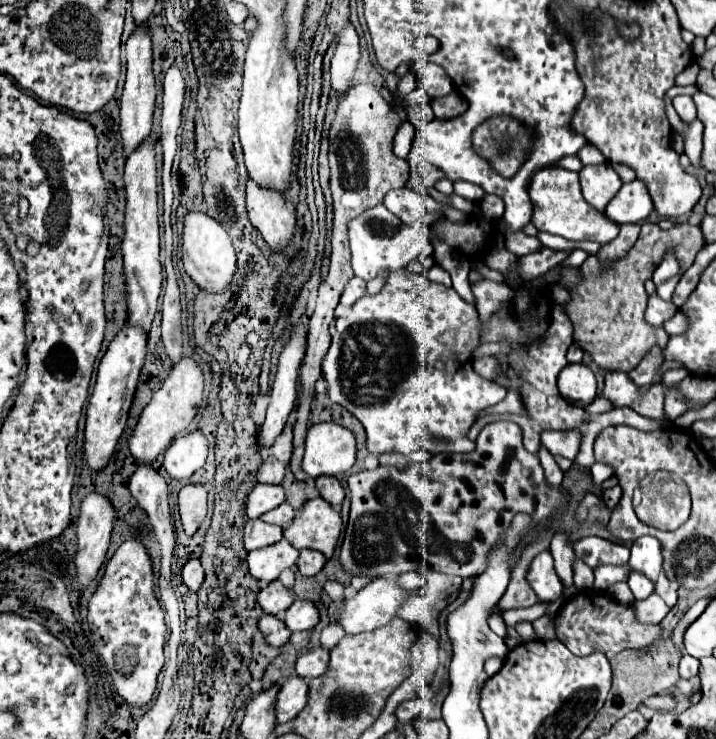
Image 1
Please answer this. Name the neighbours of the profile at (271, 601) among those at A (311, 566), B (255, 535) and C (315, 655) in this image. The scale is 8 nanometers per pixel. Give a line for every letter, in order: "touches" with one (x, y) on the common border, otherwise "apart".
A: apart
B: apart
C: apart

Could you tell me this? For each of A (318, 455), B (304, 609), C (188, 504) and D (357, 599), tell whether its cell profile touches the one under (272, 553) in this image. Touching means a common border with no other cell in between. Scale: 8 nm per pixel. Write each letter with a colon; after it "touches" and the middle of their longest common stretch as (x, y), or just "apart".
A: apart
B: apart
C: apart
D: apart

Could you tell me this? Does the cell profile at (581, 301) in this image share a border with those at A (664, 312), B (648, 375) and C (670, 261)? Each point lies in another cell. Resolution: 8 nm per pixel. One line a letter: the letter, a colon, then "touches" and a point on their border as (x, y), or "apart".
A: touches (645, 317)
B: touches (644, 356)
C: touches (662, 258)

